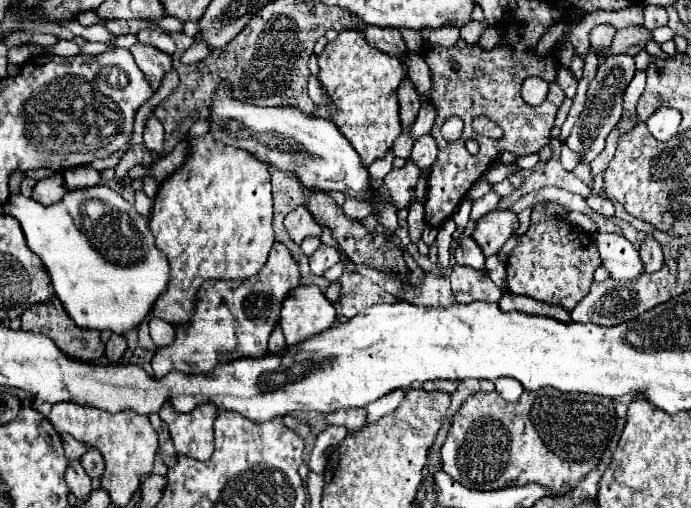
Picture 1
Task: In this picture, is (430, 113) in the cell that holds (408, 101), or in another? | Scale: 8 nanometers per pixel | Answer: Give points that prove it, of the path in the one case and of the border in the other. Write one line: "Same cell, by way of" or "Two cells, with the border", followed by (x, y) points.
Two cells, with the border (408, 129), (412, 125), (412, 122), (414, 122), (414, 120), (416, 119), (416, 116), (418, 116), (421, 104)

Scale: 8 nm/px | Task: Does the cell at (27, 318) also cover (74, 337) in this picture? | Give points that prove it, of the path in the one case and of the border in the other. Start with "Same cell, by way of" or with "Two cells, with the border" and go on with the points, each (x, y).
Same cell, by way of (56, 328)

